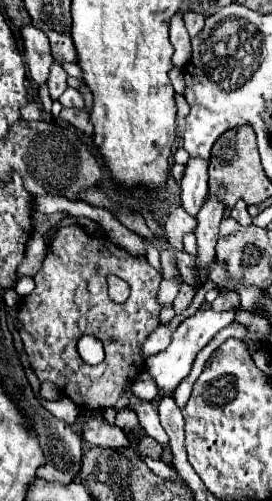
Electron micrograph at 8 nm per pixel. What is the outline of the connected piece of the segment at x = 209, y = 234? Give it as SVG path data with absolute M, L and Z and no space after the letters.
M208 197L200 209L200 213L196 215L198 219L198 227L196 227L196 239L198 239L198 255L196 261L200 261L200 265L208 265L212 263L214 253L214 245L218 241L218 227L220 221L226 213L226 205L224 201L220 201L220 197Z

